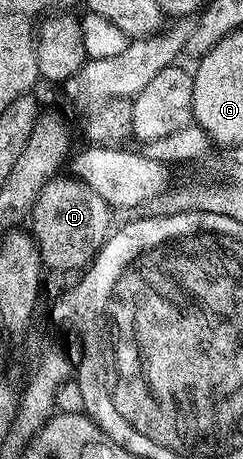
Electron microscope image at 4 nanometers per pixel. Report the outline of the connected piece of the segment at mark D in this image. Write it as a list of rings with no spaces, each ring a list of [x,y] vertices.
[[[71,175],[50,178],[38,191],[38,199],[30,214],[30,232],[36,240],[41,262],[52,269],[83,270],[110,236],[113,228],[111,213],[102,195],[95,193],[86,183]]]

